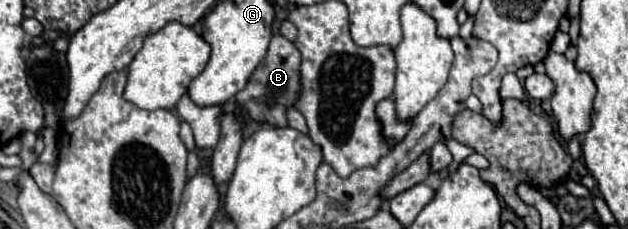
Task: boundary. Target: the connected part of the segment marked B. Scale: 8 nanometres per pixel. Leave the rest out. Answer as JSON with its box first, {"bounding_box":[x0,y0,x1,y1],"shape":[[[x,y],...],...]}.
{"bounding_box":[241,34,301,126],"shape":[[[275,34],[271,38],[267,56],[255,68],[247,86],[241,92],[243,106],[253,120],[267,122],[271,126],[287,126],[285,110],[295,104],[299,88],[301,88],[301,84],[299,84],[299,64],[301,64],[301,56],[299,56],[299,50],[295,48],[295,44],[289,42],[287,38],[283,38],[281,34]]]}

